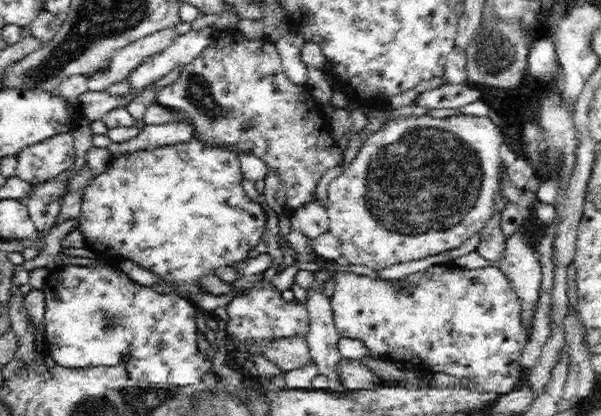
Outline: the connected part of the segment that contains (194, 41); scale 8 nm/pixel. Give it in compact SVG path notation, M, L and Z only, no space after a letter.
M209 26L201 32L189 31L179 35L171 44L161 48L159 52L145 56L143 62L135 67L128 80L134 91L159 84L163 78L181 72L199 58L201 51L211 43L213 31Z

